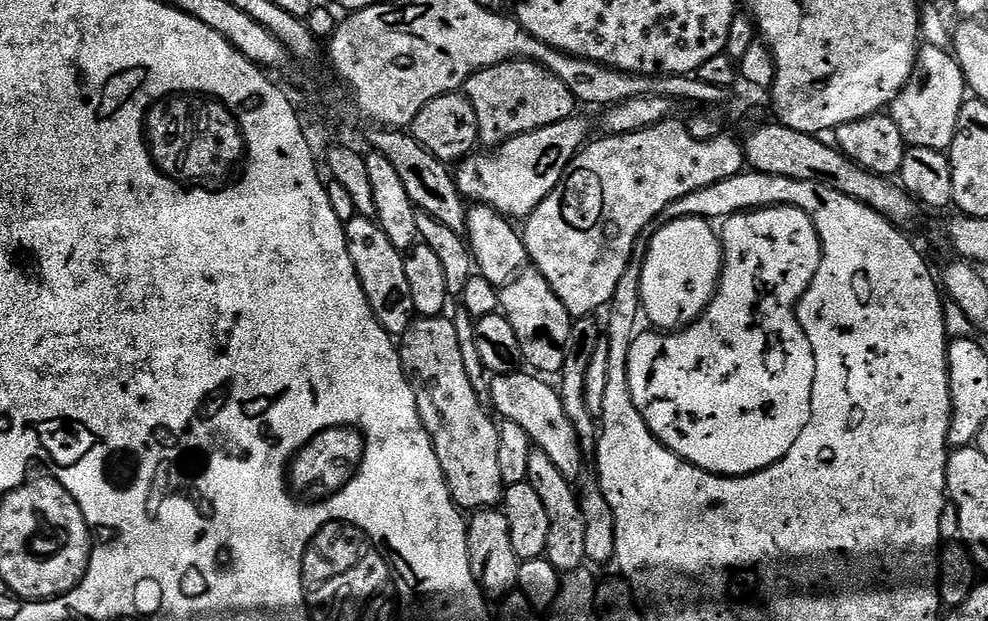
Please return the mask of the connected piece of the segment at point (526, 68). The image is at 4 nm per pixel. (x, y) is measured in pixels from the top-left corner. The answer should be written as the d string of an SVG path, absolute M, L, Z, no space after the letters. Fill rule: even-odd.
M507 60L483 68L464 83L462 91L478 118L479 143L488 150L499 148L515 136L568 120L578 108L565 83L532 60Z

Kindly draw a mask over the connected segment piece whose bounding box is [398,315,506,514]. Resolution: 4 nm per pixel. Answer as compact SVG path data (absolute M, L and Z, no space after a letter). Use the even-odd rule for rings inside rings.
M442 315L422 316L413 320L404 335L399 337L398 347L404 375L412 383L420 421L432 438L438 466L442 466L442 474L448 483L450 498L457 508L468 514L479 512L481 508L496 508L503 501L506 487L502 469L498 467L498 424L489 409L478 400L478 394L470 384L465 363L462 362L457 331L451 319Z

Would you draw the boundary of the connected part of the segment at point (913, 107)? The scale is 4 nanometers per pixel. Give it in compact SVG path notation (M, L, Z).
M925 43L920 51L916 53L916 69L913 70L912 76L906 82L904 89L891 102L890 115L892 121L898 126L898 130L902 130L905 145L944 152L952 147L958 130L960 112L963 110L965 103L966 85L964 75L955 55L949 49L935 48L933 44Z

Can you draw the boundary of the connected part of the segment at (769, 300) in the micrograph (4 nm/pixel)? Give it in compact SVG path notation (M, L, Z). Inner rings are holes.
M776 205L736 213L727 217L721 227L723 227L720 228L722 270L717 294L713 296L705 311L689 326L672 333L658 330L639 333L633 339L628 351L628 361L632 364L632 390L635 393L636 404L639 410L646 415L651 432L664 445L670 446L676 454L680 454L680 444L684 444L684 440L688 440L688 432L692 432L692 424L696 424L696 428L700 428L700 432L704 432L704 428L712 428L712 436L708 436L708 432L704 432L704 440L708 440L708 444L700 444L700 448L696 448L696 452L708 452L708 464L704 464L701 468L724 476L744 476L746 473L768 468L779 458L788 454L791 446L794 446L799 435L806 428L805 420L808 418L814 357L809 352L810 340L807 338L806 332L802 330L797 310L806 290L809 289L810 282L813 281L814 274L820 267L823 267L823 252L813 220L797 207ZM744 452L748 452L748 456L752 456L752 460L748 460L748 464L744 464Z

